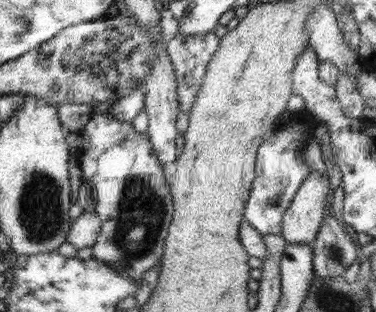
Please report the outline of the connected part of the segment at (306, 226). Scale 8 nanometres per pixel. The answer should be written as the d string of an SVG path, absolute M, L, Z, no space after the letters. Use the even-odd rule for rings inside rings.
M312 171L300 186L282 220L282 235L287 244L312 246L324 221L329 178Z

